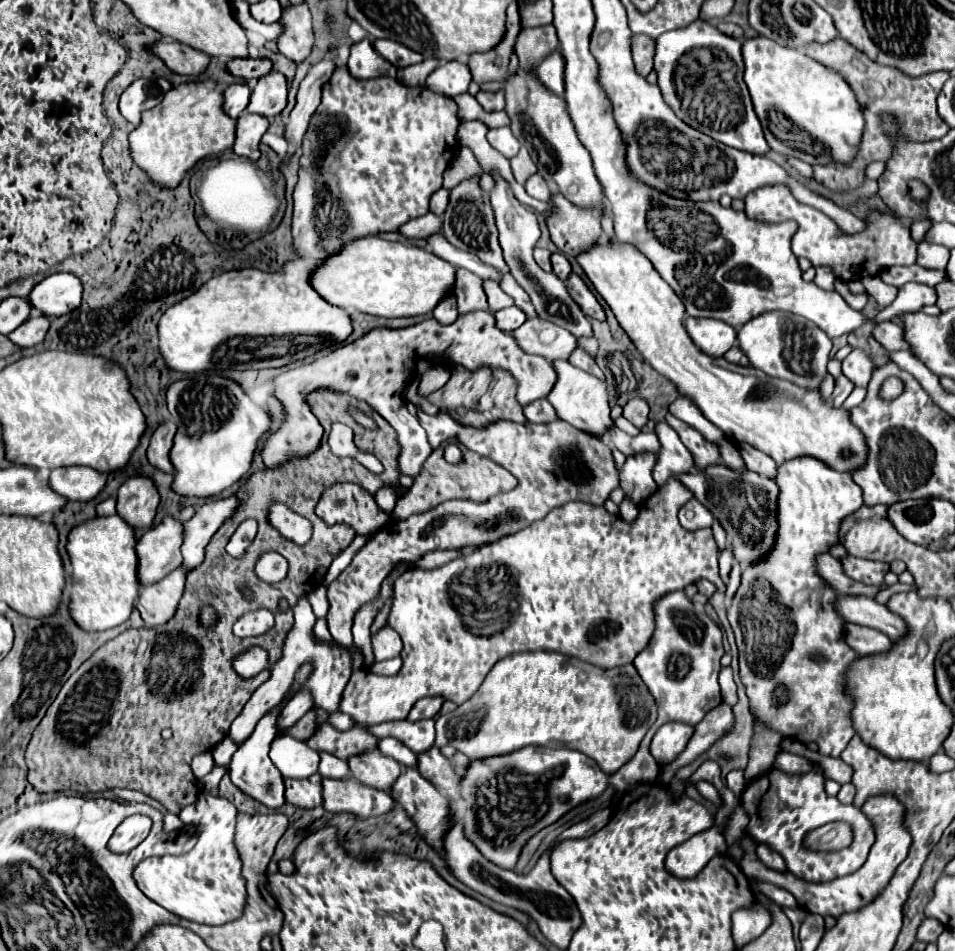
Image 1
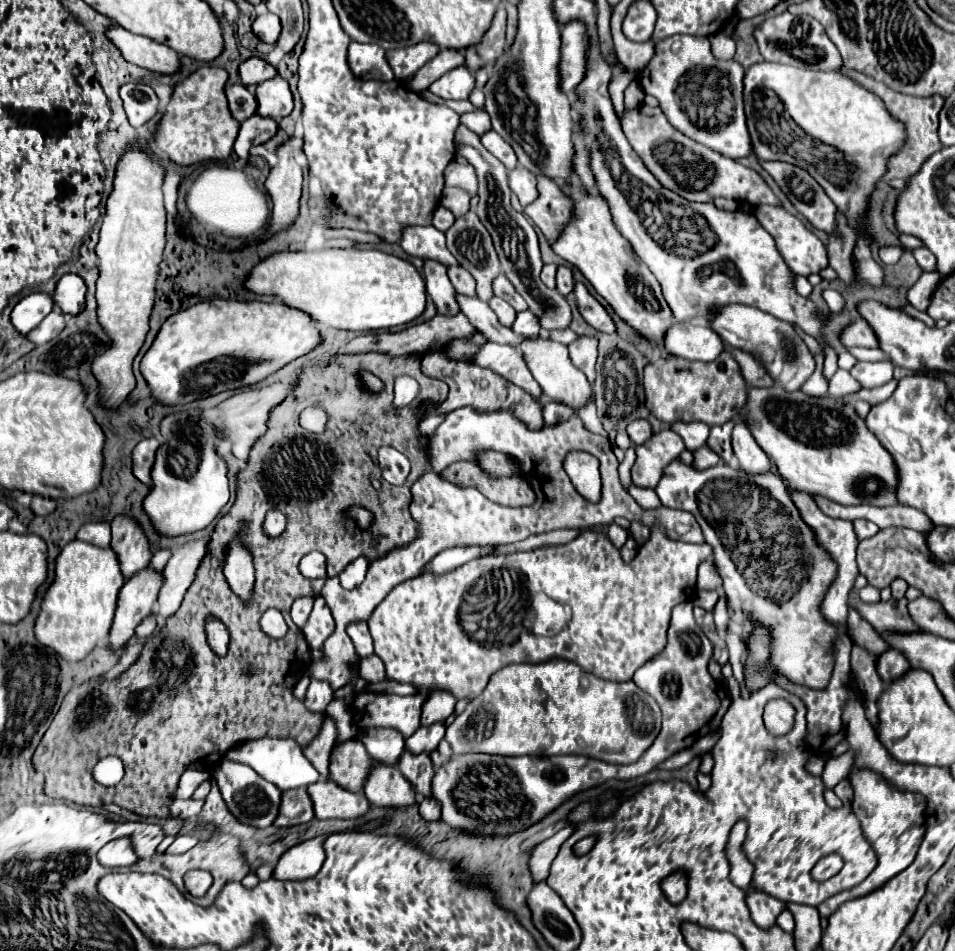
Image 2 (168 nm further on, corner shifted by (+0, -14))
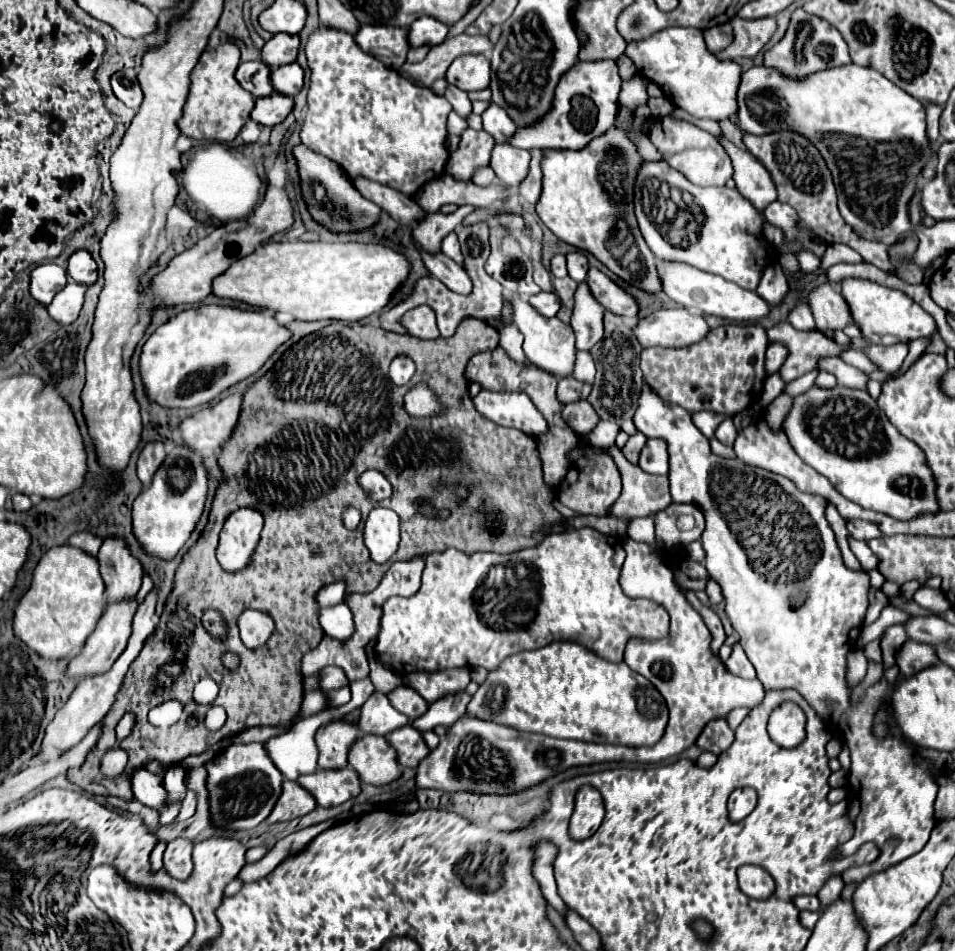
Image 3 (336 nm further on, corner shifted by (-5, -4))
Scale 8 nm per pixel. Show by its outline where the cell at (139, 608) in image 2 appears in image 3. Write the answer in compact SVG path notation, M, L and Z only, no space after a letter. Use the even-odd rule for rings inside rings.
M137 596L133 598L133 602L113 602L113 606L107 606L105 614L101 616L101 622L97 624L95 632L91 634L91 638L85 642L85 648L81 654L77 654L71 662L69 662L69 676L75 678L87 678L99 672L105 672L113 666L113 662L121 656L121 652L127 646L127 640L131 636L131 622L133 622L133 614L137 612Z

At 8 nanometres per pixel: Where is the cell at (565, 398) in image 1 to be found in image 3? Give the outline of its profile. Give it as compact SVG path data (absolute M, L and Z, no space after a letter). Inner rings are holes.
M505 294L505 300L511 300L515 312L513 312L513 324L521 330L521 334L525 336L523 342L523 350L529 358L531 364L535 364L537 368L553 374L557 380L573 376L573 362L575 362L575 334L571 330L569 324L561 322L557 316L555 318L543 318L541 314L535 312L533 306L529 306L529 302L517 294Z

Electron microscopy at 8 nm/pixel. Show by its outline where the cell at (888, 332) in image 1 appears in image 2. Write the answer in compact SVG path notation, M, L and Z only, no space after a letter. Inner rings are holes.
M862 318L850 322L850 324L840 332L840 342L842 342L844 346L878 348L878 344L876 344L876 336L874 336L872 328L870 328L868 322L864 322Z

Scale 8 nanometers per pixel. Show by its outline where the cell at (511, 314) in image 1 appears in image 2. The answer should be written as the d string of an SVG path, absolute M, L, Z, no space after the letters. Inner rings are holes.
M530 310L518 312L518 318L514 322L514 332L516 334L520 334L520 336L538 336L540 330L542 330L540 322Z

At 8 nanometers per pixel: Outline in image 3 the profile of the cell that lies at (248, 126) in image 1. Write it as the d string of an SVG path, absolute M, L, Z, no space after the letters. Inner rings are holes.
M271 94L271 96L255 100L251 118L257 124L273 128L273 126L281 124L291 110L293 110L293 98L287 98L283 94Z

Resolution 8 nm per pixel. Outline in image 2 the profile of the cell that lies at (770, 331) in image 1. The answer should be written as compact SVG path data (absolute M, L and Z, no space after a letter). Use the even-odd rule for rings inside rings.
M726 304L726 306L712 306L712 318L710 328L732 348L748 350L752 356L764 362L766 370L774 376L776 384L780 384L786 392L798 390L810 374L816 370L814 356L810 354L808 346L802 342L802 338L794 332L794 328L774 318L772 314L766 314L754 306L746 304Z

